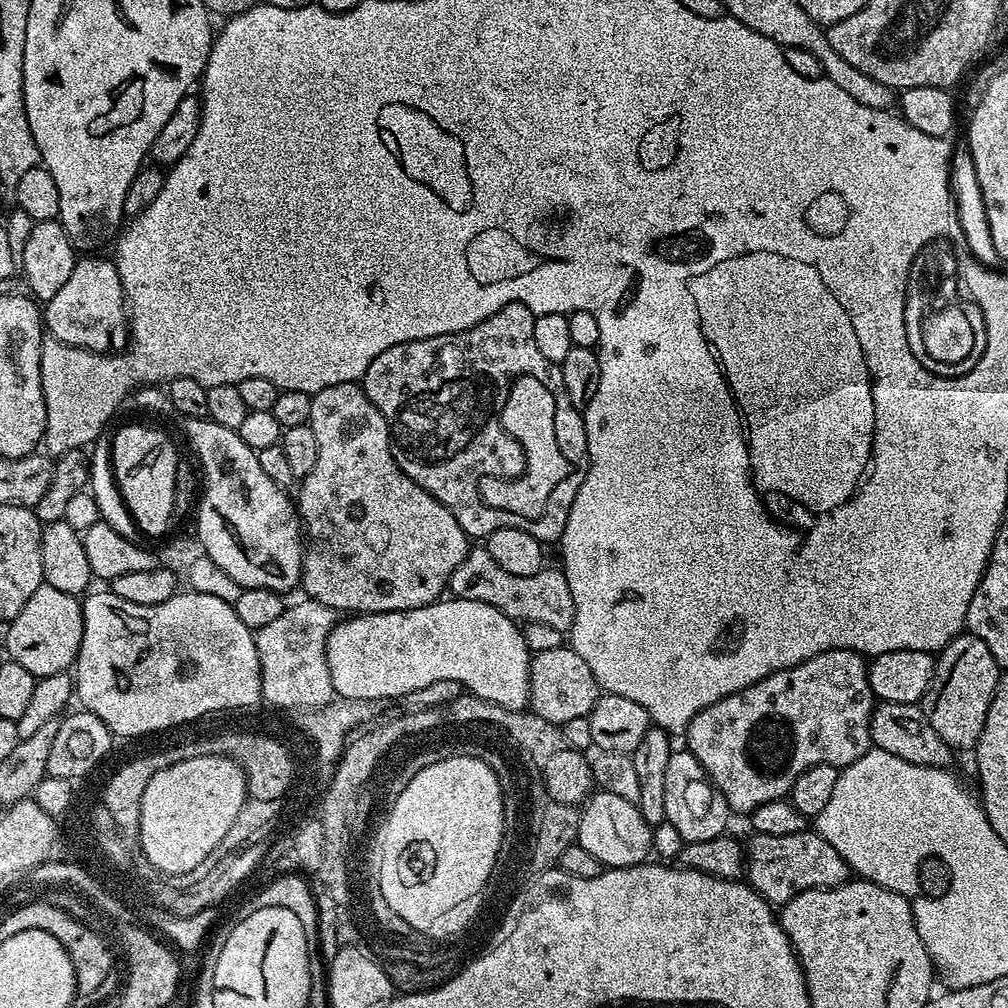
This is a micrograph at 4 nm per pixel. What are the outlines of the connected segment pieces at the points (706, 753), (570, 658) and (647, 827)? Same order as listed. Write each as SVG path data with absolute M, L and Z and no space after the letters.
M826 650L798 666L790 666L786 670L778 670L774 674L770 674L766 678L762 678L758 682L738 690L738 694L730 694L726 698L714 702L714 706L706 706L706 710L698 713L687 726L686 737L688 736L688 744L686 744L686 748L687 751L694 754L694 758L698 758L698 762L702 762L706 774L712 779L712 784L720 791L722 798L726 798L729 809L733 813L744 812L744 814L750 814L758 806L762 806L762 802L774 802L775 800L785 799L791 793L798 774L810 770L810 766L832 764L835 768L842 769L848 764L854 763L858 758L862 758L862 754L866 754L869 748L873 747L870 726L868 725L872 717L873 707L874 697L870 690L868 664L865 657L854 650Z
M571 646L535 653L530 666L528 698L530 708L538 718L552 724L565 724L570 718L582 718L592 713L592 708L602 695L600 683L594 678L590 666Z
M599 790L589 795L581 810L577 826L576 839L605 868L629 868L635 864L645 863L652 852L653 825L642 818L639 807L626 798L618 798L618 794L610 794Z

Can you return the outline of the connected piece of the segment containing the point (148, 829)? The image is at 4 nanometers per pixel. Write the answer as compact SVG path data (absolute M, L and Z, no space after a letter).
M228 756L186 758L186 762L174 762L158 770L150 778L141 802L140 825L148 856L154 857L156 864L170 866L172 872L196 864L196 859L209 855L212 847L225 838L247 799L244 769Z

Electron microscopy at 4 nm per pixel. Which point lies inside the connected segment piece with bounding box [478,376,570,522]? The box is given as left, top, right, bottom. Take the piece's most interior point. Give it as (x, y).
(530, 410)

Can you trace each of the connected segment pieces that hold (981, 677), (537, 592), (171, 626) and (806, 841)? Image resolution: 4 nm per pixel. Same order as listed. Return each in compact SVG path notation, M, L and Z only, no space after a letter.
M961 634L940 649L936 656L934 678L924 696L922 707L930 726L934 726L934 734L942 738L946 747L953 750L975 749L982 726L986 726L986 714L1001 675L1000 665L982 638Z
M469 547L466 558L462 560L458 570L448 576L447 591L457 600L470 602L486 602L502 614L525 625L542 623L563 634L571 633L574 622L574 598L570 594L570 582L566 582L563 571L559 567L545 566L538 574L509 574L502 570L494 558L490 558L487 547Z
M111 590L104 592L89 591L83 597L84 629L82 630L82 642L85 646L92 644L92 632L112 632L112 720L107 721L108 731L113 737L120 736L144 736L147 732L160 732L163 728L172 728L175 724L184 724L187 720L196 720L207 712L220 712L227 704L237 704L240 708L248 708L251 704L260 704L260 663L258 662L258 650L253 629L242 623L238 618L235 607L222 598L213 598L211 594L198 594L191 590L180 590L174 598L166 602L158 602L158 606L137 606L135 602L126 602L126 598L118 598Z
M815 830L798 834L755 833L746 844L746 880L750 887L773 906L783 906L798 894L815 888L836 888L848 883L848 863Z

